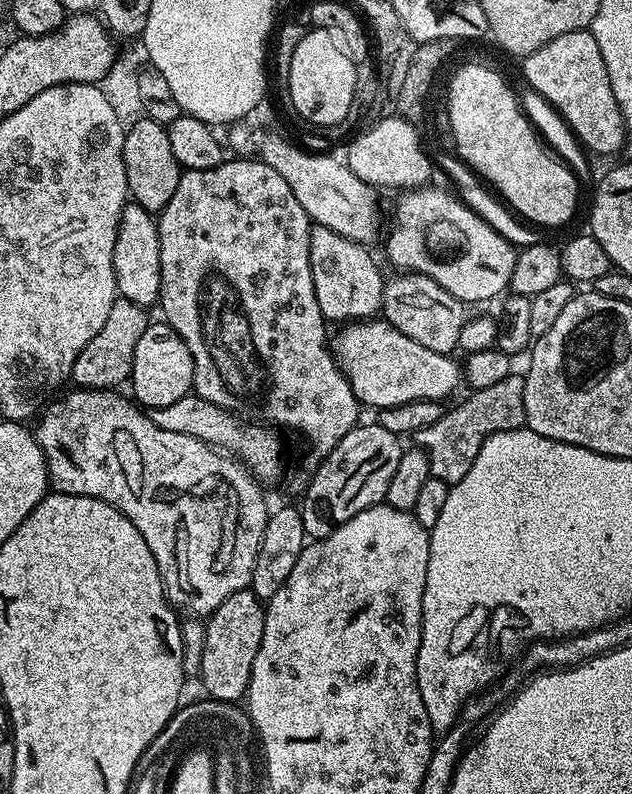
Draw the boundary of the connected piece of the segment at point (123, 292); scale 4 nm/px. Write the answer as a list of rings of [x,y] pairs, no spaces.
[[[138,203],[125,204],[120,219],[120,227],[116,229],[116,241],[114,242],[114,278],[116,279],[117,293],[123,299],[134,302],[138,306],[147,309],[155,305],[160,298],[160,239],[156,225],[157,217]]]

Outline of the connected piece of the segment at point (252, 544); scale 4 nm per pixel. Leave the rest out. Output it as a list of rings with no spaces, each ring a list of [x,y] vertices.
[[[76,388],[71,391],[66,393],[61,400],[53,399],[43,409],[42,415],[39,417],[39,420],[41,419],[40,425],[34,428],[36,441],[39,442],[44,457],[48,459],[51,487],[55,491],[65,492],[71,496],[98,498],[117,508],[126,518],[130,518],[130,522],[134,522],[134,526],[138,526],[138,534],[142,534],[142,538],[146,538],[146,546],[150,546],[150,554],[154,554],[154,562],[158,562],[158,570],[164,580],[169,601],[177,609],[185,608],[184,612],[193,617],[207,618],[211,616],[215,608],[222,606],[222,602],[226,602],[226,598],[230,598],[230,594],[251,585],[254,562],[258,558],[258,546],[262,546],[262,534],[266,534],[266,522],[270,515],[270,507],[268,508],[267,502],[264,501],[265,489],[260,481],[252,477],[251,472],[237,463],[231,455],[213,448],[211,444],[190,434],[174,434],[174,430],[162,430],[162,426],[154,426],[151,415],[141,411],[127,395],[125,395],[126,397],[119,396],[121,394],[119,391],[106,388]]]

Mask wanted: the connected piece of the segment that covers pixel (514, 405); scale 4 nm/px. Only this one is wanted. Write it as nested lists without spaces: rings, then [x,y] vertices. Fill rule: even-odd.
[[[523,375],[507,376],[494,386],[478,388],[467,394],[469,396],[461,404],[456,404],[453,408],[449,407],[442,414],[442,418],[438,418],[438,422],[426,426],[426,430],[418,430],[414,437],[415,447],[421,448],[430,462],[430,476],[450,486],[466,478],[486,438],[490,438],[496,432],[525,427],[526,402]]]

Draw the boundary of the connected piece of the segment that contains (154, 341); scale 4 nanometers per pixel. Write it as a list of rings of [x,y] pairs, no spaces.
[[[167,322],[159,323],[149,323],[146,334],[138,338],[138,346],[134,346],[134,362],[130,377],[133,392],[131,395],[135,403],[148,410],[171,406],[173,402],[178,402],[178,398],[193,391],[194,362],[190,358],[190,350],[184,339]]]

